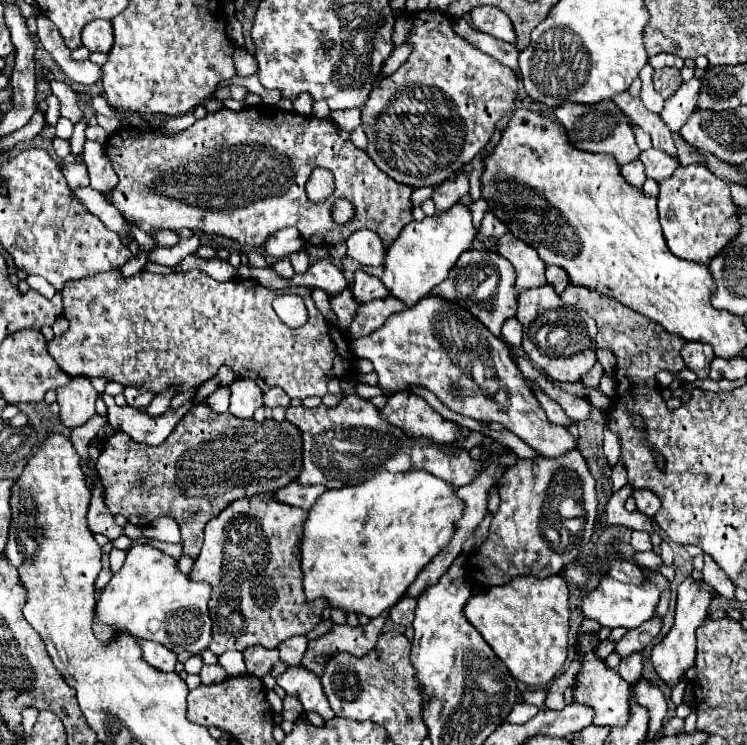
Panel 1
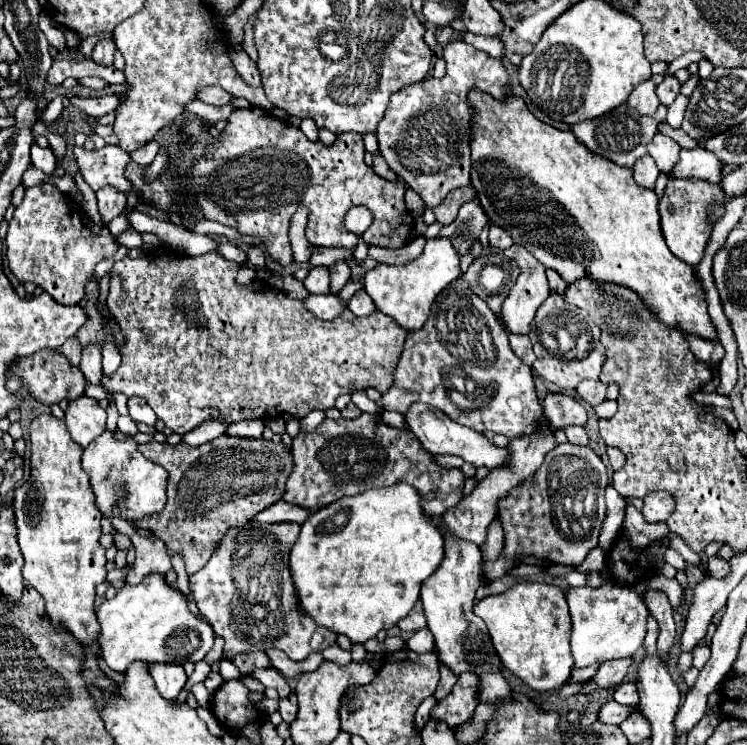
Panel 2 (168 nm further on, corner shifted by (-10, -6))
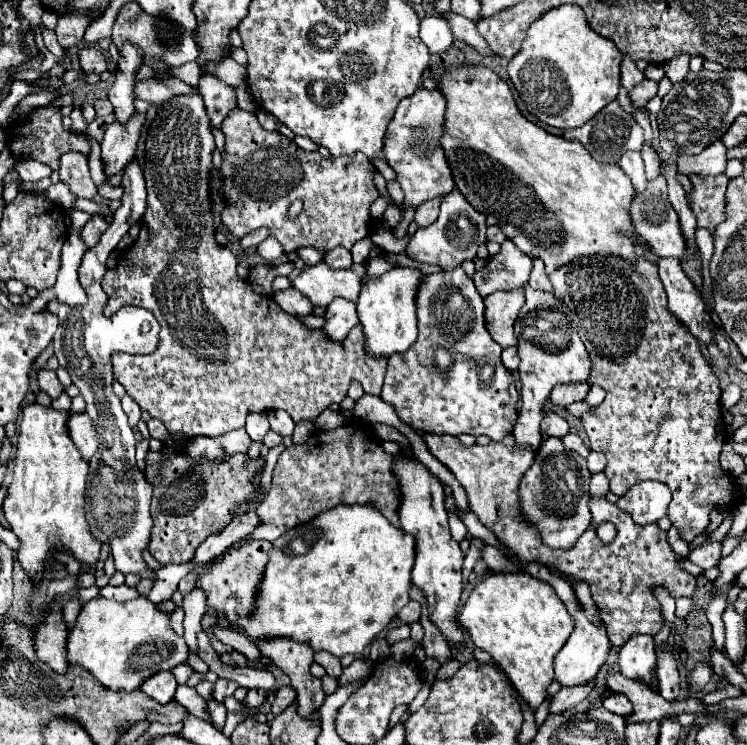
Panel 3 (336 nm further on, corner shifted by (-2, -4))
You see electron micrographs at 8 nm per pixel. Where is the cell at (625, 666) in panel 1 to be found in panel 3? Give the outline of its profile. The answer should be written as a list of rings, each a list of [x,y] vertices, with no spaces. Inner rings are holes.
[[[615,694],[615,696],[609,696],[603,700],[603,706],[609,710],[609,712],[615,712],[623,718],[631,716],[633,714],[633,706],[629,702],[629,698],[625,694]]]

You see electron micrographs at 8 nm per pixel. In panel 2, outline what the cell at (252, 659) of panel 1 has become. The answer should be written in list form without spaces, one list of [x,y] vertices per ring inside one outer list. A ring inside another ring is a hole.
[[[249,652],[249,654],[237,654],[233,658],[233,664],[241,670],[241,674],[251,674],[251,670],[257,668],[271,668],[271,660],[265,652]]]

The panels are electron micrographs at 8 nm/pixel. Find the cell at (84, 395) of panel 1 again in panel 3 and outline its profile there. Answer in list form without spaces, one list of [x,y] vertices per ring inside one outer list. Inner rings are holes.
[[[71,414],[69,418],[69,434],[79,448],[83,460],[91,460],[91,456],[99,450],[99,436],[91,424],[87,414]]]

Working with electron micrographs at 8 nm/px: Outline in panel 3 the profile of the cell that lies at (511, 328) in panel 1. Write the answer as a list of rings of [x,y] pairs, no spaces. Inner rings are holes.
[[[505,348],[501,354],[501,362],[503,366],[507,366],[511,372],[517,370],[519,366],[519,356],[517,356],[517,348]]]

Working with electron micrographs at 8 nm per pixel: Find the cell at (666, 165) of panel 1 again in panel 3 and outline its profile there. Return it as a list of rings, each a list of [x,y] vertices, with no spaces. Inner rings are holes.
[[[717,140],[715,144],[705,148],[699,156],[679,156],[677,168],[683,176],[691,176],[693,172],[701,176],[717,176],[725,172],[725,164],[727,164],[725,152],[727,152],[725,144]]]

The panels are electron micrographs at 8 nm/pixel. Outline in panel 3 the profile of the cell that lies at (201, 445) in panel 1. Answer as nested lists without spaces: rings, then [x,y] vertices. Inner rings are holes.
[[[147,452],[145,476],[153,484],[151,518],[153,534],[149,552],[159,564],[187,564],[197,546],[211,534],[221,532],[231,520],[233,508],[243,504],[249,494],[259,488],[251,486],[251,476],[263,466],[263,460],[249,460],[247,454],[229,456],[225,462],[211,462],[211,474],[207,480],[197,480],[191,474],[195,462],[183,452],[171,452],[167,458],[163,452]]]

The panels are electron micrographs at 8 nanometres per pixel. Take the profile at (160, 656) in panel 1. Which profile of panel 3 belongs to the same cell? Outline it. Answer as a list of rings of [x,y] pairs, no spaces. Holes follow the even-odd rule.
[[[157,672],[155,676],[151,676],[151,680],[145,680],[141,690],[157,700],[159,704],[167,704],[173,700],[173,694],[175,694],[175,688],[177,688],[177,680],[171,672]]]

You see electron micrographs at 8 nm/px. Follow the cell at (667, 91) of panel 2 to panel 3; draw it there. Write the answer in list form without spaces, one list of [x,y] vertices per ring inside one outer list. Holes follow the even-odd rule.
[[[643,80],[641,84],[637,84],[631,92],[629,92],[629,98],[631,98],[631,104],[637,106],[637,108],[643,108],[647,104],[649,98],[653,98],[657,94],[657,82],[655,80]]]

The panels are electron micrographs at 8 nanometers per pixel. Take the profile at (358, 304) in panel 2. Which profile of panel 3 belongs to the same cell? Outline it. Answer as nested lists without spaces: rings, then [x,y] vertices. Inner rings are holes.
[[[343,298],[333,300],[327,306],[323,318],[325,318],[325,324],[323,324],[321,332],[325,334],[327,340],[331,340],[335,344],[341,344],[347,338],[349,330],[359,324],[355,304],[349,300],[343,300]]]

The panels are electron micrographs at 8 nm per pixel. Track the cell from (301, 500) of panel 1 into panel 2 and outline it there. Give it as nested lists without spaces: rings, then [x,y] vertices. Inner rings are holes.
[[[279,500],[275,506],[269,506],[261,514],[255,516],[257,522],[299,522],[303,524],[311,514],[307,510],[299,510],[299,506],[287,506],[287,502]]]

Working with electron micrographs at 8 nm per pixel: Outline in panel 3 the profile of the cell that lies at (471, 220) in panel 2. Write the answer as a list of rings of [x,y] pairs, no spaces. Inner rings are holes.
[[[451,190],[441,200],[439,218],[431,226],[417,228],[417,232],[411,236],[411,242],[407,244],[407,254],[417,262],[435,264],[447,272],[461,266],[465,260],[473,260],[477,256],[477,248],[487,242],[485,228],[485,216],[477,212],[459,190]]]

